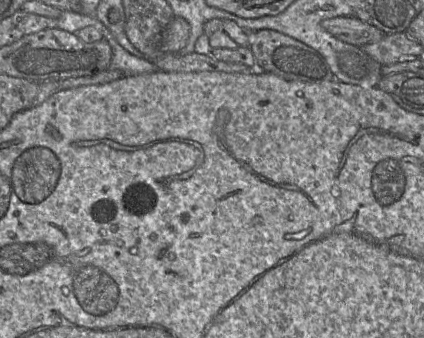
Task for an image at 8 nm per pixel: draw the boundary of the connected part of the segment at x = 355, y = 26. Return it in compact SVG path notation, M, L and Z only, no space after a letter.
M355 16L326 19L322 21L321 25L337 39L358 47L377 43L386 36L382 30L359 20Z

